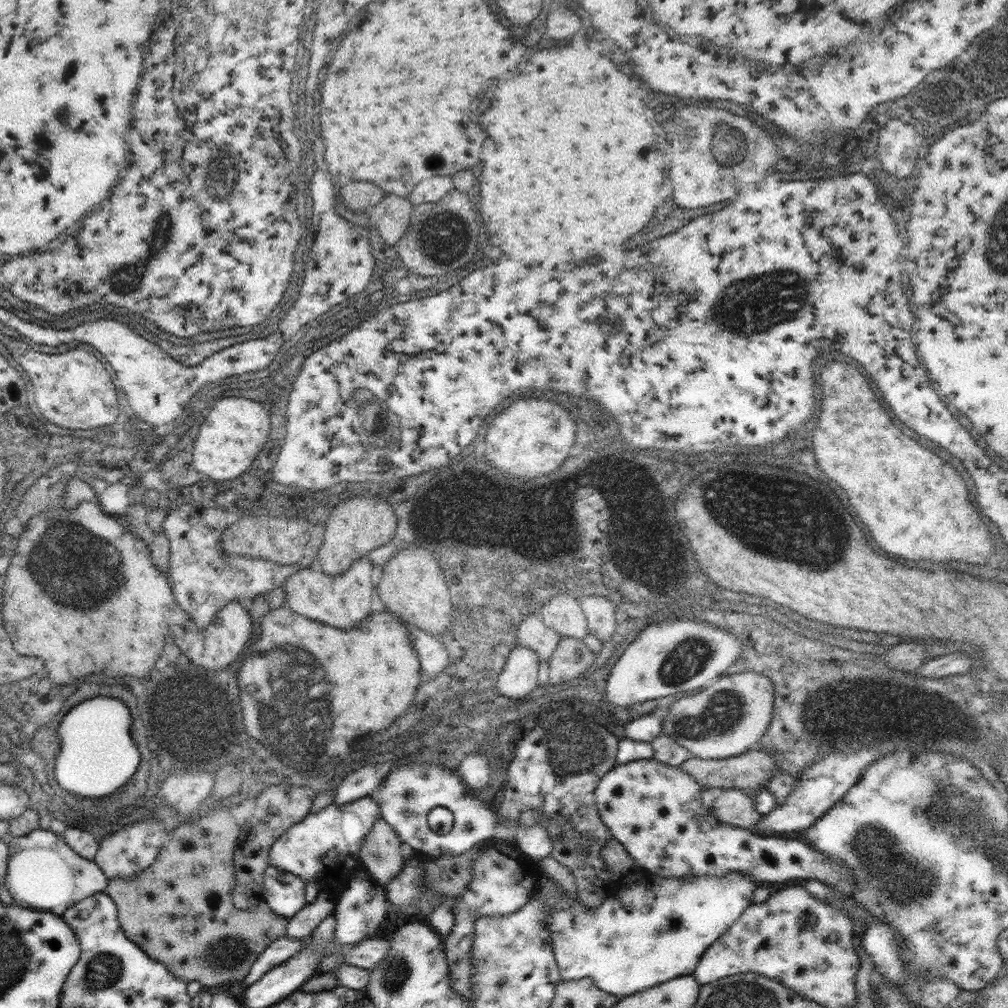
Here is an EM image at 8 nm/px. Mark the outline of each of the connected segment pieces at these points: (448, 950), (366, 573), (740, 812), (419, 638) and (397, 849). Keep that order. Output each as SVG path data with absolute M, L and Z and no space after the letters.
M495 842L487 846L483 856L475 862L473 866L473 878L467 886L467 890L461 894L461 898L455 900L455 926L449 938L443 938L445 942L445 958L449 966L449 978L451 978L451 988L465 996L471 1002L471 974L473 966L469 962L469 952L473 944L473 920L481 916L501 916L501 914L511 914L525 906L537 888L537 878L539 878L539 864L535 860L529 860L519 848L511 848L507 842Z
M367 556L353 562L353 566L339 576L327 576L319 570L317 564L311 564L309 568L289 576L289 580L285 582L285 586L283 586L283 592L287 598L285 606L291 612L311 618L315 622L335 626L341 630L355 630L361 622L365 622L373 614L371 596L377 592L375 576L377 576L377 570L367 560Z
M735 788L723 790L713 800L711 814L719 824L737 826L743 830L749 830L759 822L759 812L755 810L753 798L745 796L741 790L735 790Z
M411 630L411 636L413 636L413 646L417 650L417 658L421 664L419 672L423 682L435 678L437 674L441 674L441 670L445 670L447 664L451 664L449 652L443 640L437 640L423 630Z
M377 820L369 830L359 858L363 862L363 868L381 886L387 886L403 870L401 866L405 864L405 858L401 854L401 846L403 842L385 820Z

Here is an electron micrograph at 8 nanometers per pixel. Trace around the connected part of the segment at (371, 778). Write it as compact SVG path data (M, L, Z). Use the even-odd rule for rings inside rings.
M363 766L359 770L355 770L341 784L337 784L331 804L333 806L343 806L343 804L359 800L359 798L375 796L375 792L379 788L377 780L379 780L379 776L377 776L373 766Z

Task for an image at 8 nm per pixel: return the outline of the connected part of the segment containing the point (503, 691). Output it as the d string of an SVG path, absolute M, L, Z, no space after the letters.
M515 646L509 652L509 658L503 666L501 676L497 676L495 680L497 692L509 700L531 696L539 688L537 666L539 666L537 654L533 654L523 646Z

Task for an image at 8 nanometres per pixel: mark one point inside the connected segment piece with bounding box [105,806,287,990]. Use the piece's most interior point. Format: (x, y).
(180, 912)

